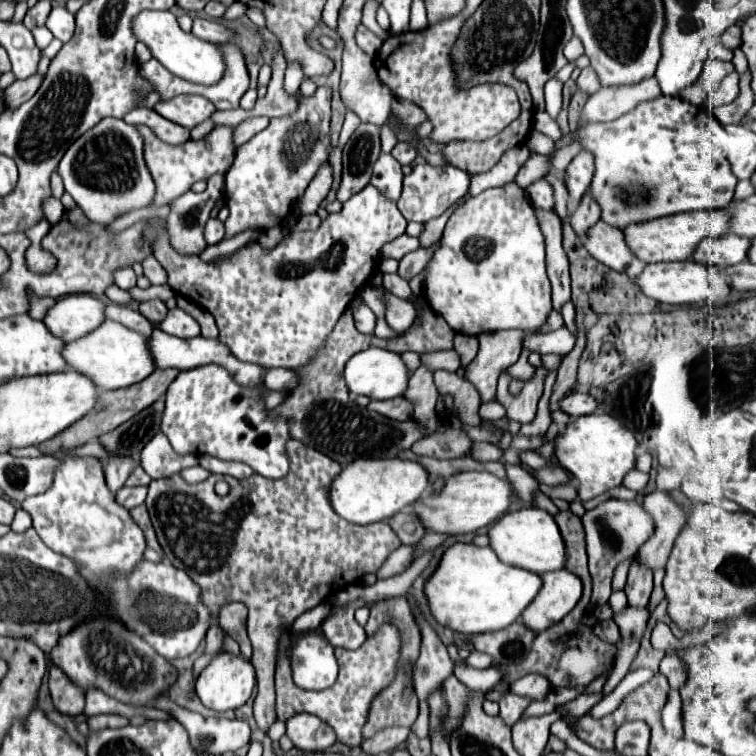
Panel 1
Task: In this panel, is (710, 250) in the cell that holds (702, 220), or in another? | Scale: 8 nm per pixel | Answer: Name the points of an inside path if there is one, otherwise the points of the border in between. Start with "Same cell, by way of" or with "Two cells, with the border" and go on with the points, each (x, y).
Two cells, with the border (692, 260), (695, 251), (699, 248), (699, 245), (702, 244), (704, 240), (718, 239), (719, 237), (726, 236), (726, 234), (730, 232)

